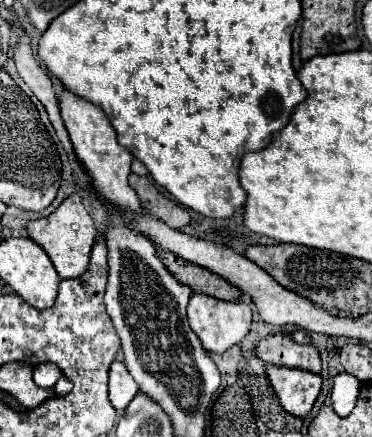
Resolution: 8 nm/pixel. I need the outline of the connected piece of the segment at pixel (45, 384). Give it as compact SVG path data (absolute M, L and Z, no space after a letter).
M38 364L34 366L34 382L40 388L54 388L54 384L62 378L62 370L56 364Z

